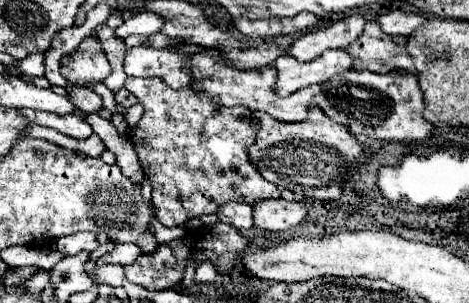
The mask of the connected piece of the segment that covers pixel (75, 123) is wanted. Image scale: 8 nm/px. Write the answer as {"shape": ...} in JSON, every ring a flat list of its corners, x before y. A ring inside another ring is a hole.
{"shape":[[19,110,27,120,55,128,57,132,71,136,71,138,89,138,93,134,93,128,87,120,79,116,57,116,57,114,47,114,47,112,35,112,35,110]]}

